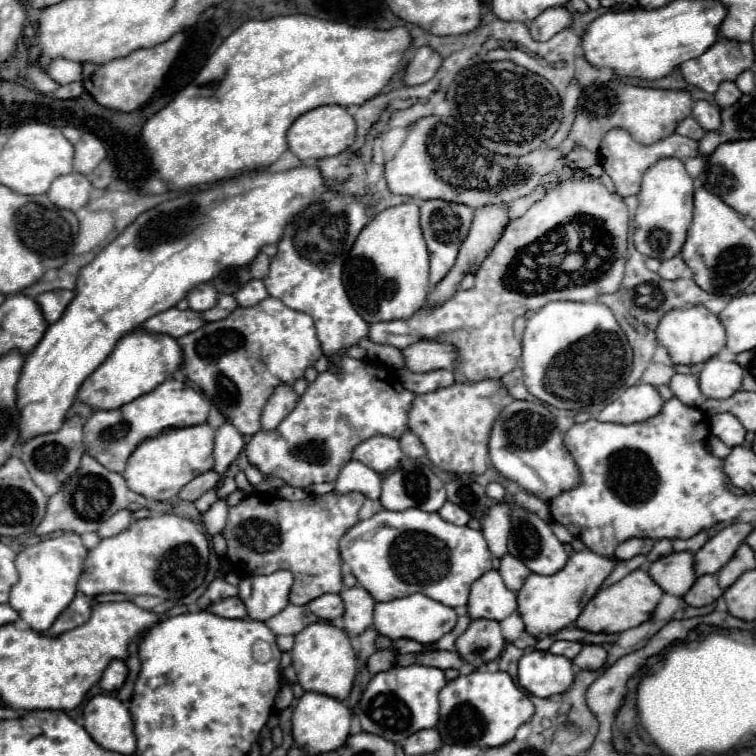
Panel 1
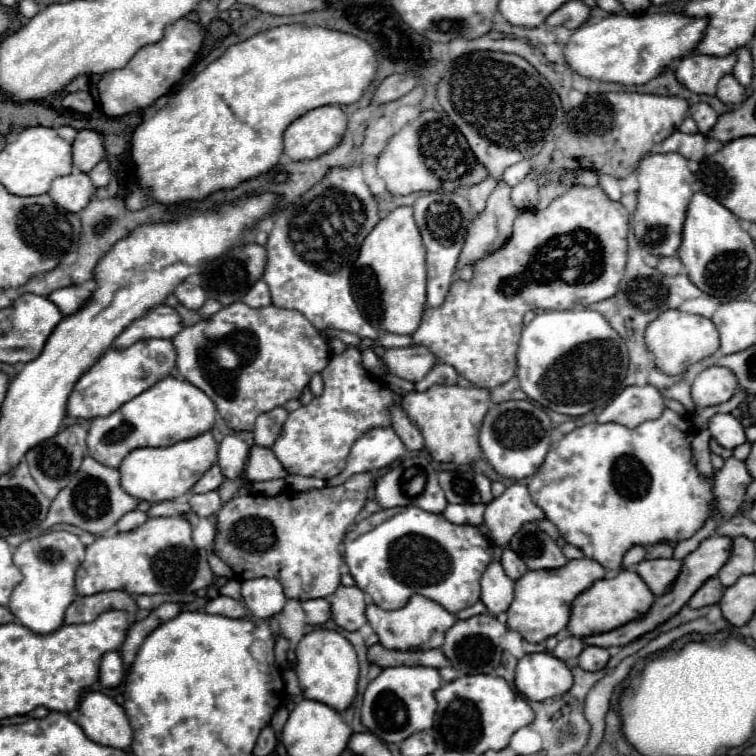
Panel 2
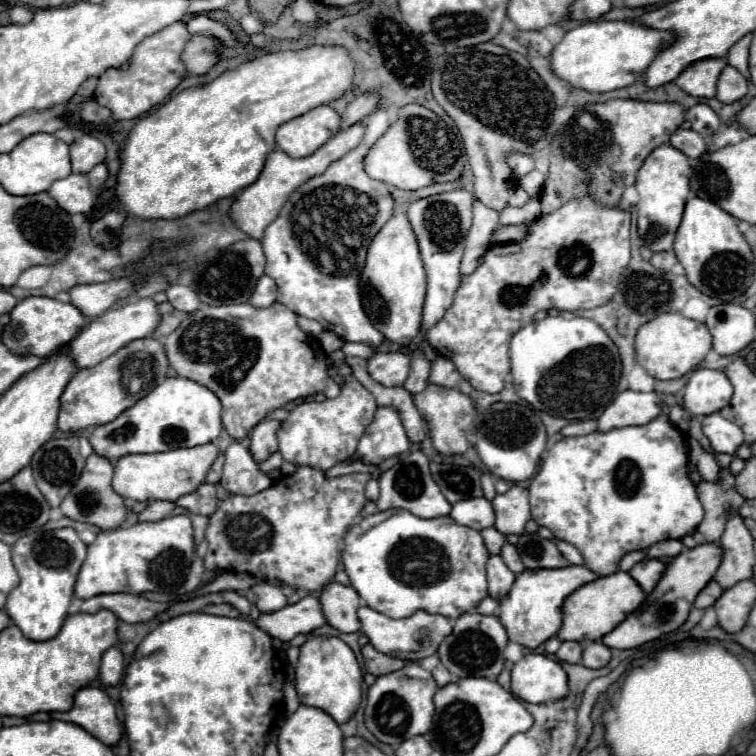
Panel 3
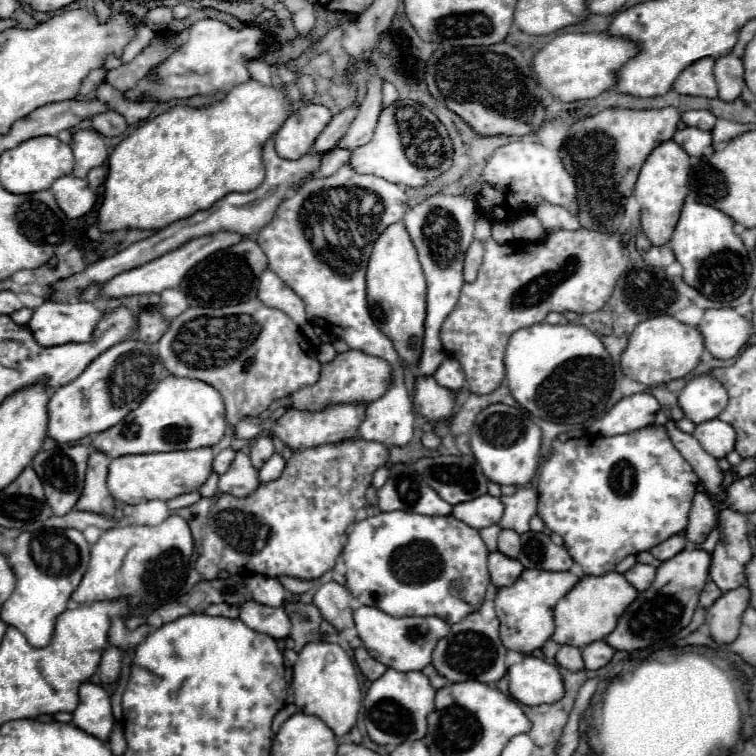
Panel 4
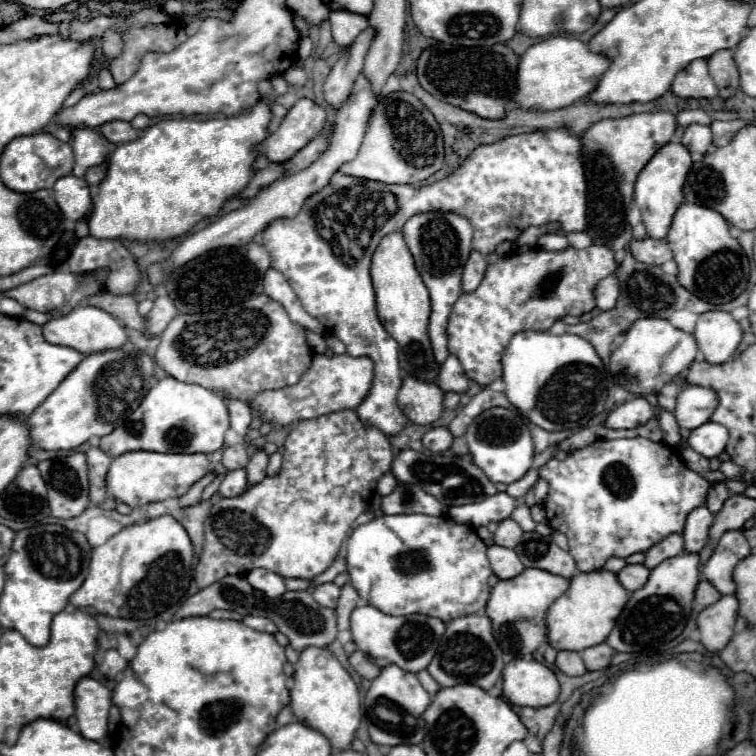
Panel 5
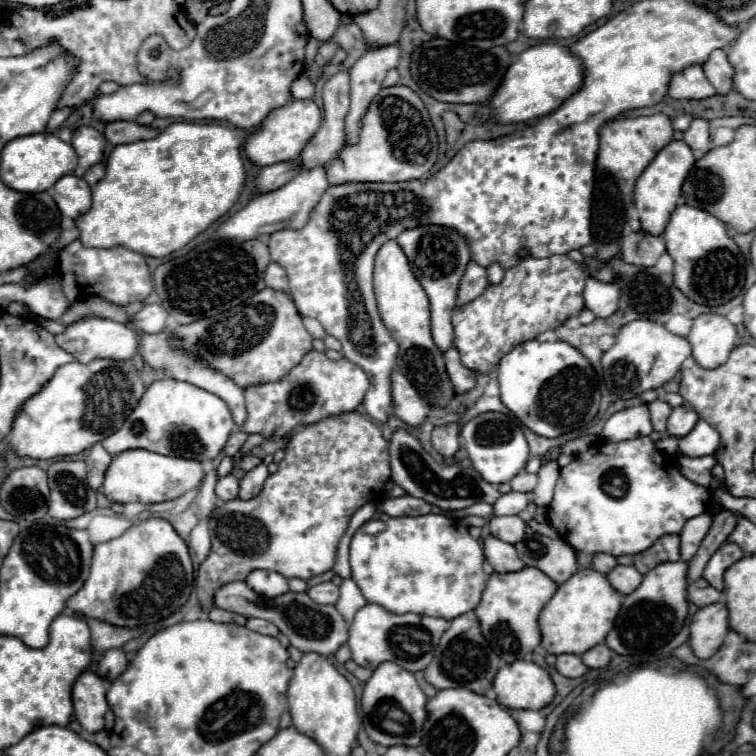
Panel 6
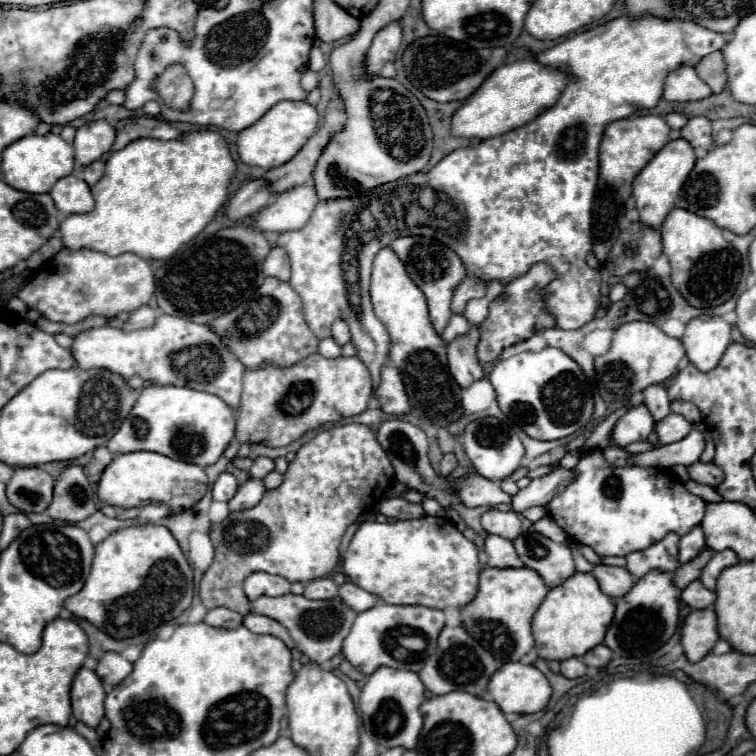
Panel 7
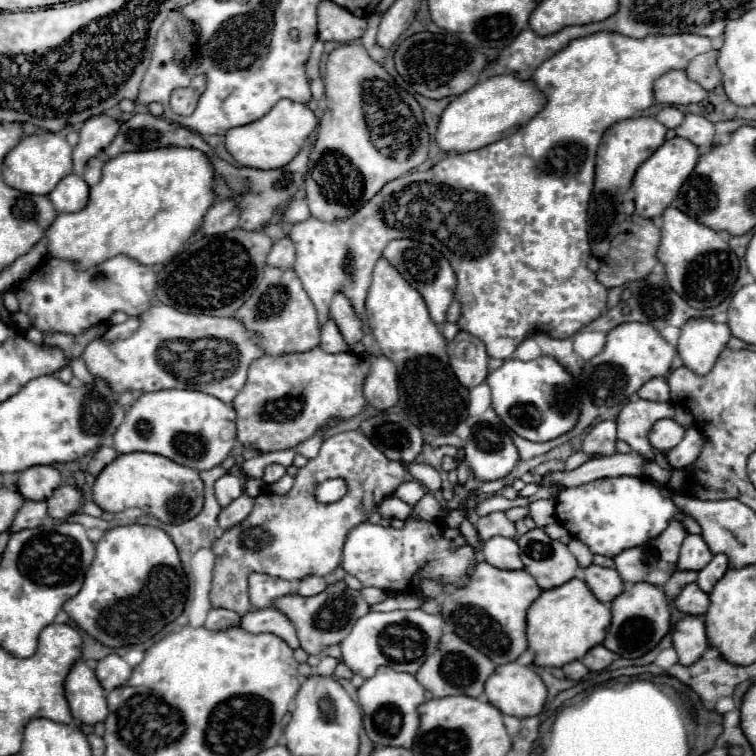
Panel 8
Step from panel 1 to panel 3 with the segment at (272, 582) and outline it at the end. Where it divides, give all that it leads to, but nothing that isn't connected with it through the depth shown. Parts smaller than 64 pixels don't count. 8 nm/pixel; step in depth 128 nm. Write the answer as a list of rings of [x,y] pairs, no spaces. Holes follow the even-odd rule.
[[[260,582],[254,584],[248,592],[246,598],[250,604],[254,604],[262,614],[270,614],[270,612],[278,612],[280,608],[286,606],[286,596],[282,592],[280,586],[272,586],[268,582]]]

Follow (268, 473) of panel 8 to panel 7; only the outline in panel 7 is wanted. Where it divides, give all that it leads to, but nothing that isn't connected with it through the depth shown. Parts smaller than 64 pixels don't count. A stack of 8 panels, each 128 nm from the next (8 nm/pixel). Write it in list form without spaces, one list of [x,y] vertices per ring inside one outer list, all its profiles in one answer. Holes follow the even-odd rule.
[[[256,458],[254,462],[252,462],[252,468],[248,470],[248,474],[252,476],[252,478],[264,478],[268,472],[272,472],[274,470],[274,462],[270,460],[270,458]]]

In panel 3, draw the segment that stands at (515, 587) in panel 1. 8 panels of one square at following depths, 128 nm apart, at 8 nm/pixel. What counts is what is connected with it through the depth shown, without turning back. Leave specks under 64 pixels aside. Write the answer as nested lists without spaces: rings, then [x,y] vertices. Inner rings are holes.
[[[504,544],[502,546],[502,560],[504,560],[504,564],[514,572],[514,574],[520,574],[520,572],[524,572],[524,564],[522,564],[522,560],[520,560],[520,556],[518,556],[518,552],[516,552],[516,546],[512,546],[512,544]]]

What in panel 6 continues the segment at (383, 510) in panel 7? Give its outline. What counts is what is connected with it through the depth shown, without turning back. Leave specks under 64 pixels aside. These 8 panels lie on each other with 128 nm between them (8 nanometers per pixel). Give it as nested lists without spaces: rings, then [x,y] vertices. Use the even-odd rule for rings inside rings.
[[[410,494],[400,498],[386,498],[380,504],[380,512],[388,516],[420,516],[420,514],[430,514],[430,510],[432,506],[426,500],[414,498]]]

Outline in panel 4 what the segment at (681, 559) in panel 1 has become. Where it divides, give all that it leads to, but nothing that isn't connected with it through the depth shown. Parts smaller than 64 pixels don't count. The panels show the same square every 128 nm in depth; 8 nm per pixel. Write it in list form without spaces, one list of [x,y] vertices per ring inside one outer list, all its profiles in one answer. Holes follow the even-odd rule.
[[[636,564],[632,570],[628,570],[626,574],[626,580],[630,580],[630,584],[634,584],[634,588],[638,590],[638,592],[644,592],[650,584],[652,584],[652,580],[654,580],[654,576],[656,576],[656,568],[654,566],[650,566],[650,564]]]

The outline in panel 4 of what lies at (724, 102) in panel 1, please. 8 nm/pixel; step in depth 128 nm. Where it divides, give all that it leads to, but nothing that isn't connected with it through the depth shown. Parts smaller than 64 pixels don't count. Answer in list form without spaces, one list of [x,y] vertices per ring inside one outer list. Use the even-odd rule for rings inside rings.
[[[730,52],[728,56],[718,58],[716,66],[714,66],[714,76],[716,76],[720,100],[732,102],[740,96],[740,92],[744,88],[744,68],[742,68],[742,60],[738,56],[734,56]]]

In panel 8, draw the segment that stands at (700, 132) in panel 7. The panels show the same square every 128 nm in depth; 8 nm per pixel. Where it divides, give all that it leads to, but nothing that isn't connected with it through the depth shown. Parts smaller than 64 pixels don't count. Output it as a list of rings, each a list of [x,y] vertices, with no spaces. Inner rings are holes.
[[[686,114],[684,122],[676,128],[676,134],[690,140],[696,146],[712,146],[714,124],[698,114]]]

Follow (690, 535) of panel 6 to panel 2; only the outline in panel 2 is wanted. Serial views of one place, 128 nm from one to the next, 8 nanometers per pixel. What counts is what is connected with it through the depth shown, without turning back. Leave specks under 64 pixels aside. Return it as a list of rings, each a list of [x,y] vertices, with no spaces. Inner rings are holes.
[[[734,456],[728,458],[724,468],[714,474],[714,494],[724,518],[730,518],[738,512],[740,504],[744,502],[746,486],[752,480],[754,478],[746,470],[746,464],[742,460],[736,460]]]

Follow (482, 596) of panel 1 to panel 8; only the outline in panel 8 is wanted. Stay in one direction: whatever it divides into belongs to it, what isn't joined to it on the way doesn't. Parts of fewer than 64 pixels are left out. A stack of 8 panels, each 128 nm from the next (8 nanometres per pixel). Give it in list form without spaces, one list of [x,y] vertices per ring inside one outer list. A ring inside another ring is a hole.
[[[494,536],[484,542],[484,558],[488,564],[502,570],[522,570],[524,564],[518,556],[518,544],[512,538]]]

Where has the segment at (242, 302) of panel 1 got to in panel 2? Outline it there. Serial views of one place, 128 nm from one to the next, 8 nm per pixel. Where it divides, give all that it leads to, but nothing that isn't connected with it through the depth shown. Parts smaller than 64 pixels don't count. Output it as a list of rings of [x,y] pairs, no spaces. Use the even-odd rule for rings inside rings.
[[[258,280],[248,292],[246,296],[242,298],[244,304],[252,306],[252,308],[262,308],[262,306],[268,306],[270,304],[270,290],[266,286],[264,280]]]

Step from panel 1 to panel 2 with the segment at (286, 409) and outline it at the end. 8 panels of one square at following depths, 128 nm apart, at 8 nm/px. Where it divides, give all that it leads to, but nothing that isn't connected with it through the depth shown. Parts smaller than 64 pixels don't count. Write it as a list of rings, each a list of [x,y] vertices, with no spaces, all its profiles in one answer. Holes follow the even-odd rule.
[[[276,406],[270,412],[264,412],[258,416],[256,426],[254,426],[254,440],[258,446],[270,448],[270,444],[274,444],[274,440],[278,438],[278,432],[282,430],[282,424],[286,422],[286,408],[284,406]]]

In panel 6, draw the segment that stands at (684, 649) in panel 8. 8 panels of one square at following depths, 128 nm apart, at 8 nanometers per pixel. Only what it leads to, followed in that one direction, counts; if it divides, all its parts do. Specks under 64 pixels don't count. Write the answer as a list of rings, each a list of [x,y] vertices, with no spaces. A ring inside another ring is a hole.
[[[722,602],[700,608],[692,616],[690,646],[698,658],[710,658],[728,634],[728,608]]]

